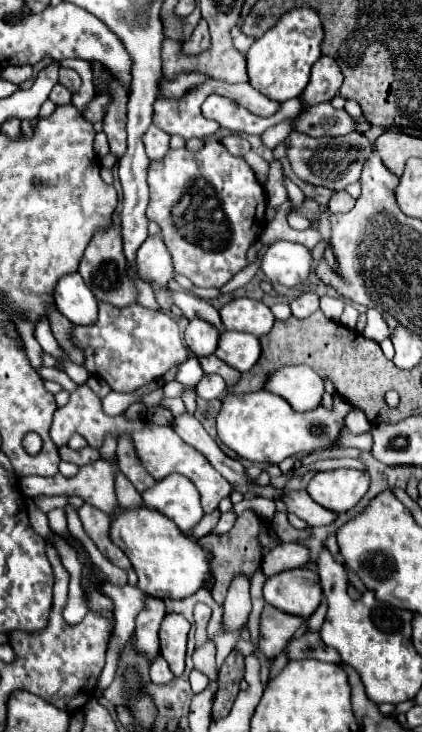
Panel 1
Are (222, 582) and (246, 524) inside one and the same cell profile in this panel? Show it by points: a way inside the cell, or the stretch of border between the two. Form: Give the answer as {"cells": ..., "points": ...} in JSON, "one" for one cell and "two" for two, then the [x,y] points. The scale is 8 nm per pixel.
{"cells":"one","points":[[240,553]]}

